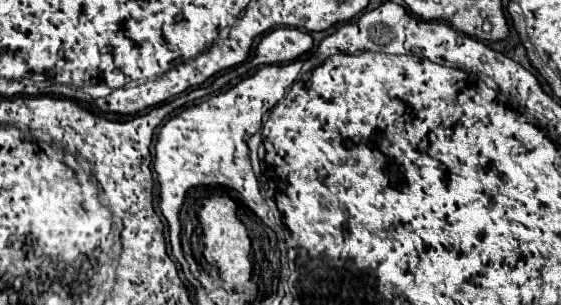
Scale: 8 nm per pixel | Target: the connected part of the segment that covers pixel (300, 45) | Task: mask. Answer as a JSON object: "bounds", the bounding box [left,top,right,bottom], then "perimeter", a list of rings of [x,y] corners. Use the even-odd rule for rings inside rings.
{"bounds":[249,28,313,68],"perimeter":[[[275,28],[259,42],[255,58],[249,62],[249,68],[257,68],[263,64],[291,62],[299,58],[303,52],[311,50],[313,40],[307,32],[297,28]]]}

